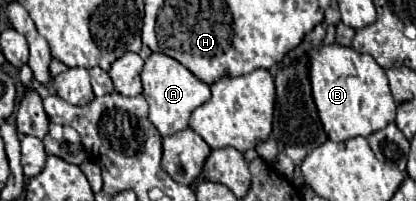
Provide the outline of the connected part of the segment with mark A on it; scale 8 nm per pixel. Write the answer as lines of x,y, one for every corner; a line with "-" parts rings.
151,54
143,66
141,80
143,96
149,104
149,120
161,132
161,136
171,136
179,130
185,130
191,112
211,98
209,86
167,54

